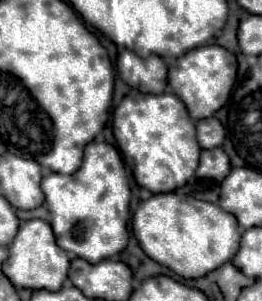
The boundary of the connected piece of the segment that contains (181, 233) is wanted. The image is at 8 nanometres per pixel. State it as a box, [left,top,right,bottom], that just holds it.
[132,192,240,280]

